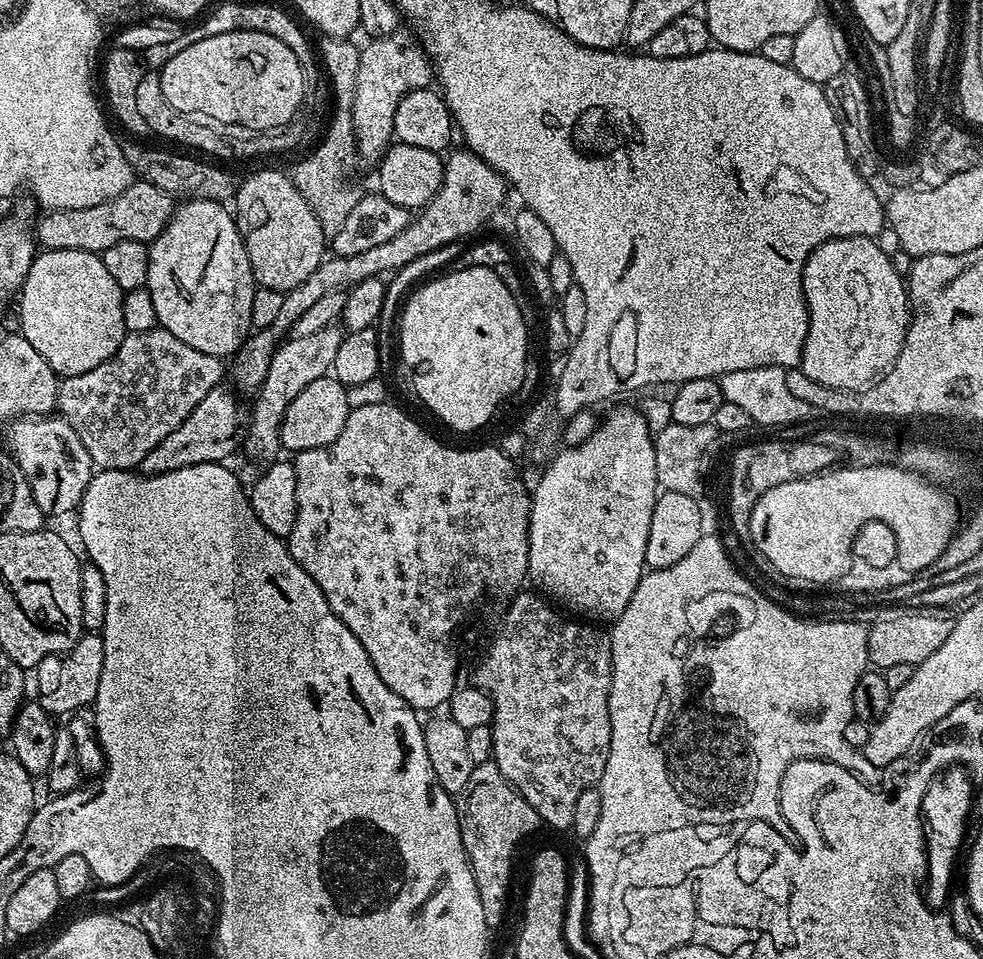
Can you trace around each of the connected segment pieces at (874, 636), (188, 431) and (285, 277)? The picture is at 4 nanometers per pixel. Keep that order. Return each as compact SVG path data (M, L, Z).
M893 607L885 616L867 625L868 659L880 670L902 664L921 664L950 638L950 630L954 630L955 625L953 613L947 608Z
M221 386L206 394L190 412L190 417L150 450L139 464L139 471L146 476L157 476L170 470L185 469L187 466L227 461L226 458L239 447L244 413L238 408L235 396L226 388Z
M264 168L239 181L234 197L236 225L244 238L257 285L285 293L317 268L326 256L326 241L314 210L284 172Z

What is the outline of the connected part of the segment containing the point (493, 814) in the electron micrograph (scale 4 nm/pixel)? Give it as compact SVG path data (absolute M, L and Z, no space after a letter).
M493 759L476 765L470 774L470 782L455 797L455 802L462 846L472 867L474 886L478 886L482 914L489 929L496 930L508 912L508 887L512 884L512 859L516 856L516 847L536 827L541 827L542 821L538 810L534 810L534 806L506 782Z

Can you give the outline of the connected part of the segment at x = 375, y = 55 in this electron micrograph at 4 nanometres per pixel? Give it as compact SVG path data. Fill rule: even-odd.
M401 30L389 36L378 36L367 41L368 45L361 47L358 58L357 84L354 86L353 125L356 128L356 155L365 162L376 166L384 157L394 140L394 110L406 92L419 88L427 88L434 80L434 65L424 51L424 45L415 35L407 30Z

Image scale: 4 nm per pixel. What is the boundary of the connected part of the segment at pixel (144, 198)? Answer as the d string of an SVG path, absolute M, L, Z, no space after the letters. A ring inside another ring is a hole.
M137 179L126 186L122 194L106 202L98 202L98 206L86 206L86 210L51 209L37 219L34 235L39 247L44 250L86 250L103 254L118 242L142 242L149 245L170 222L174 211L172 200L173 197L158 190L158 186Z

